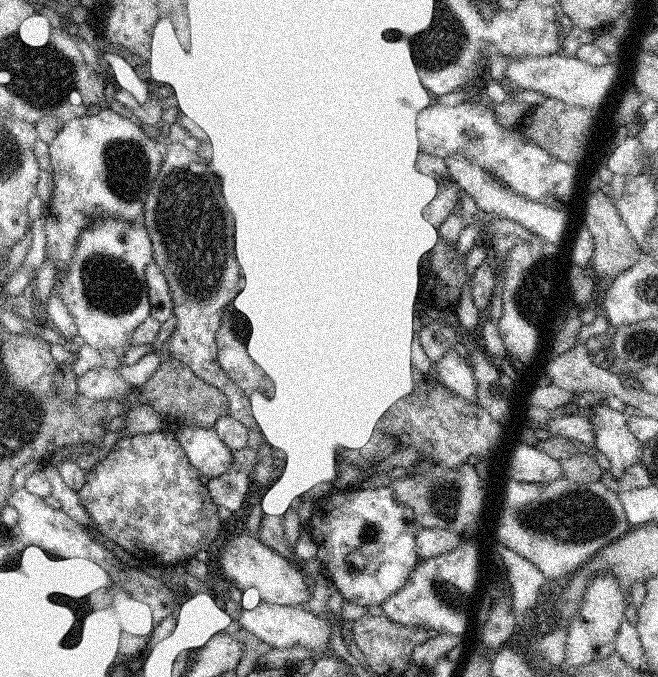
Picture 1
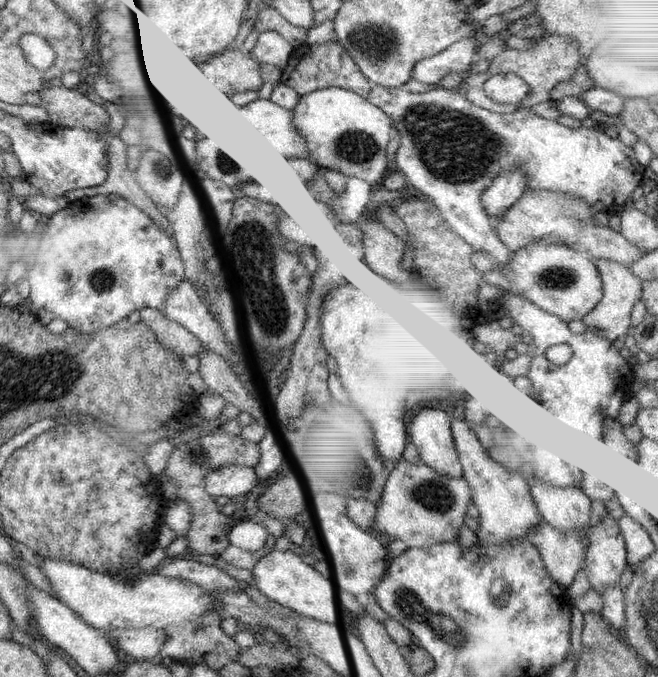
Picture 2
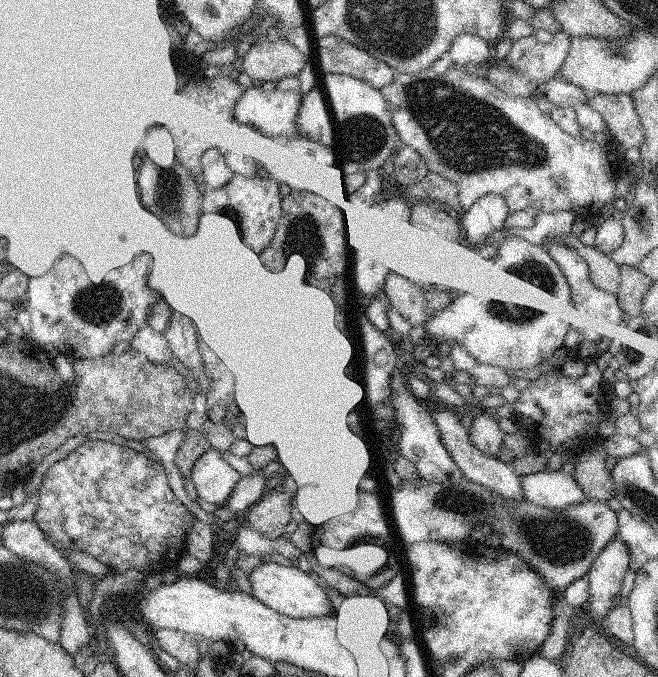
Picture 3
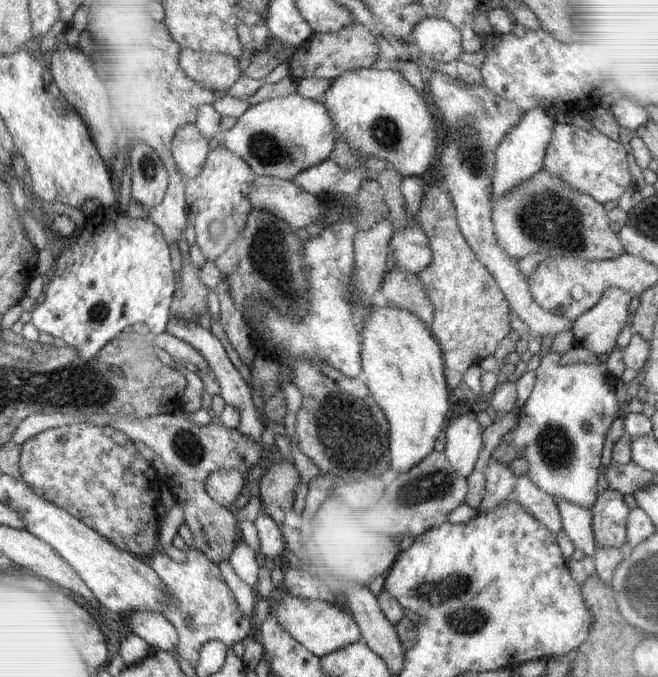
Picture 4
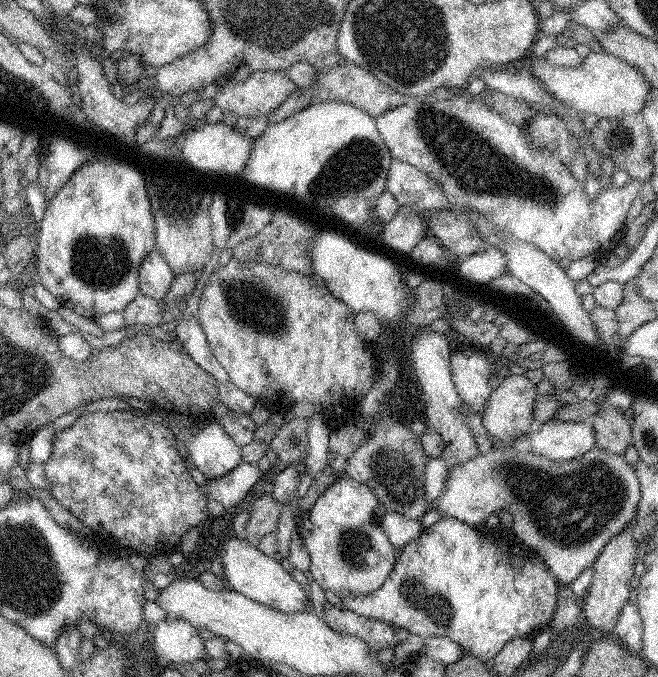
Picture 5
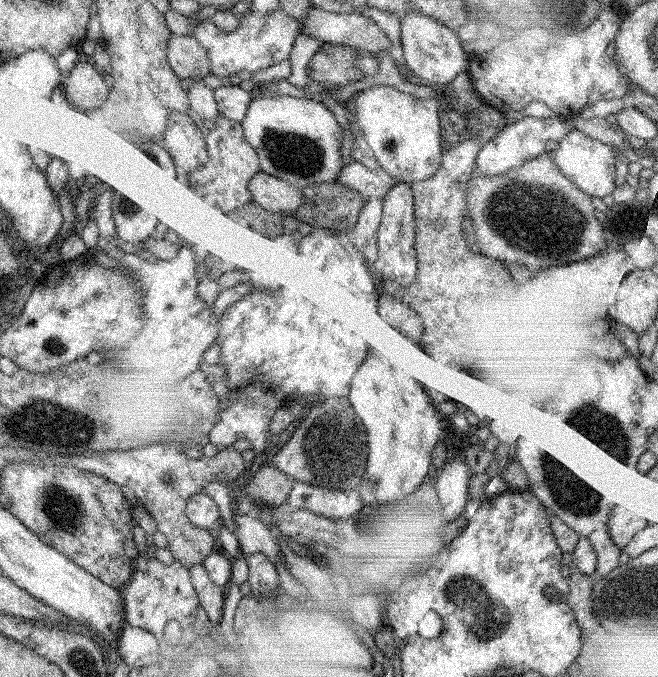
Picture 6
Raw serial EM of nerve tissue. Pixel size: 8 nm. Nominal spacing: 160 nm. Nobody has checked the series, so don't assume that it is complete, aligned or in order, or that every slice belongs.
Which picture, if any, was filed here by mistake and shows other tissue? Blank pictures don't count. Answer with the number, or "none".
none

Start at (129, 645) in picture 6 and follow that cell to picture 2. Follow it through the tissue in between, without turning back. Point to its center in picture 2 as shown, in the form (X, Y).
(144, 645)

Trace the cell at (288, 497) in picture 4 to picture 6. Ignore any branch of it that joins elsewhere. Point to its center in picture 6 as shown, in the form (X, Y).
(271, 487)

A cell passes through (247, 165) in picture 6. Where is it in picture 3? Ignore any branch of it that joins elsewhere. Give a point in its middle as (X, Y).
(239, 220)

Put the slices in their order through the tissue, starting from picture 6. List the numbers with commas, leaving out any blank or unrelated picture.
6, 4, 2, 3, 5, 1

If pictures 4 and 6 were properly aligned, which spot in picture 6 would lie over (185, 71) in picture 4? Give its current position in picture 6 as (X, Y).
(182, 69)

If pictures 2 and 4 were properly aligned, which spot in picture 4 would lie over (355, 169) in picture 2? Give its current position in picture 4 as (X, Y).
(371, 162)

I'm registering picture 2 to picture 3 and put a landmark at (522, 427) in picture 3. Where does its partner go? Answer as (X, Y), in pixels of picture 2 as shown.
(538, 394)

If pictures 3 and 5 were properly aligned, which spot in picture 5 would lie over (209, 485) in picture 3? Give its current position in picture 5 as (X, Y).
(213, 468)

